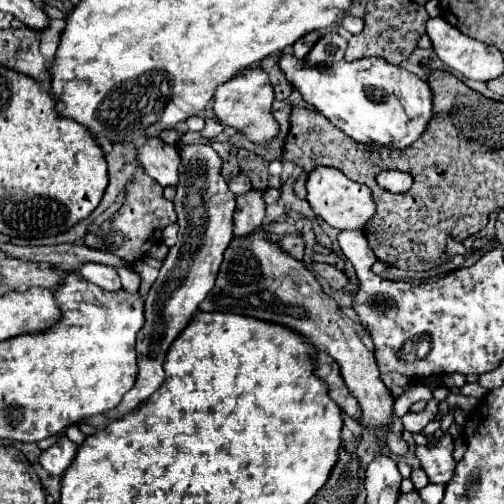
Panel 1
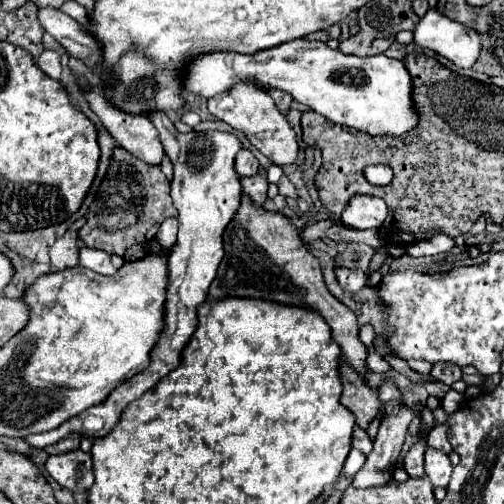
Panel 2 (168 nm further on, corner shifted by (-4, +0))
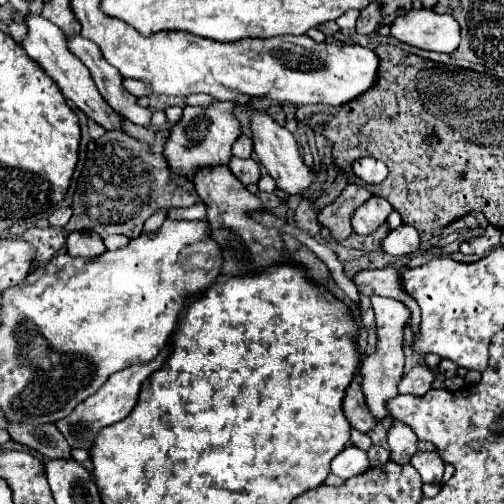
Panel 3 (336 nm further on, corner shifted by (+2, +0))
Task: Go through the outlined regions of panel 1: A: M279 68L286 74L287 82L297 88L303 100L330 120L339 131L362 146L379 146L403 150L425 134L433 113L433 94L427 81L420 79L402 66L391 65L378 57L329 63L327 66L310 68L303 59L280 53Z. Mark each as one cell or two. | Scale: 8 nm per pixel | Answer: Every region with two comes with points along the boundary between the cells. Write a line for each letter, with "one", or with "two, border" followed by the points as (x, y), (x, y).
A: one

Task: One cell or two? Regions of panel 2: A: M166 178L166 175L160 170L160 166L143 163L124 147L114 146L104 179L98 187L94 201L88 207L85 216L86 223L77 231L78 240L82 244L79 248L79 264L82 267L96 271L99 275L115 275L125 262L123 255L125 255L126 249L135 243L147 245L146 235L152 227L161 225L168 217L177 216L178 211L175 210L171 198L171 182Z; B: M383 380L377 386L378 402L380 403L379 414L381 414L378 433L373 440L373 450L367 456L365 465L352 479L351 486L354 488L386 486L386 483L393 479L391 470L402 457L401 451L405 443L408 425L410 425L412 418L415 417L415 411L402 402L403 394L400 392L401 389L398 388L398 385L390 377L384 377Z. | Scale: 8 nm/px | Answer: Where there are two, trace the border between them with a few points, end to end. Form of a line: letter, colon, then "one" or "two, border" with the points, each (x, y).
A: two, border (82, 245), (106, 250), (122, 257)
B: one

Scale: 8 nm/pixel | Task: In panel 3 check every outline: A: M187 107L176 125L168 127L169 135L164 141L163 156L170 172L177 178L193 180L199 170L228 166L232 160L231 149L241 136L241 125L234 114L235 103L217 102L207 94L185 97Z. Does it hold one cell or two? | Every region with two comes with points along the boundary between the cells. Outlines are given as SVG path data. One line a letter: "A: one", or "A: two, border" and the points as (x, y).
A: two, border (217, 102), (207, 107), (198, 105), (187, 106)

